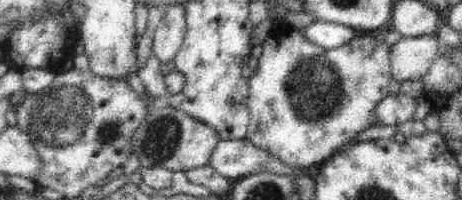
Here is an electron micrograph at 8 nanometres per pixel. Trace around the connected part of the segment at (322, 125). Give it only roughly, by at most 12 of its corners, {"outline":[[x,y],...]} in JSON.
{"outline":[[282,20],[248,79],[246,138],[322,166],[380,125],[392,45],[325,49]]}

